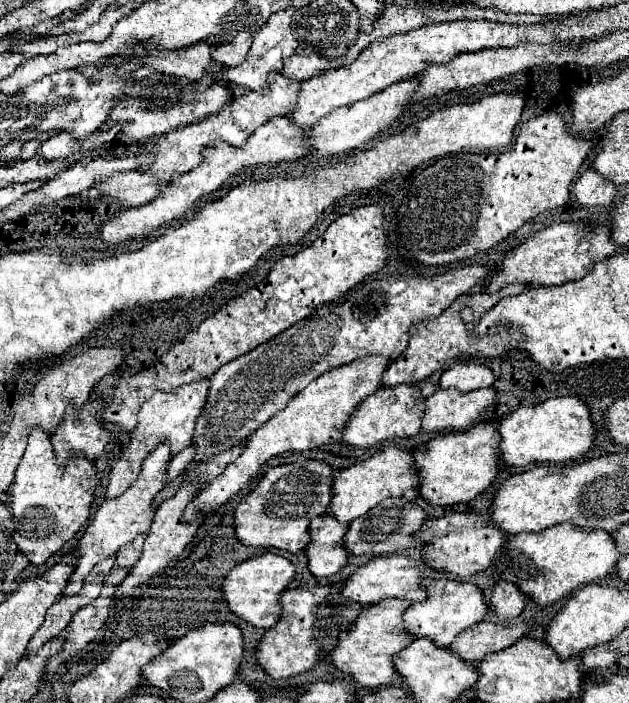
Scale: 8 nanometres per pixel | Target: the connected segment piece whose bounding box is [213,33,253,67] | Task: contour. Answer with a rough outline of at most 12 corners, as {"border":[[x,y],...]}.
{"border":[[239,33],[233,45],[213,49],[213,59],[225,65],[245,61],[253,35]]}

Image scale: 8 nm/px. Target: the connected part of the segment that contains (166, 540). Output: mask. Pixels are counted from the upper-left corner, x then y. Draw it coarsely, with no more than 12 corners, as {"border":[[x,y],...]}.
{"border":[[185,485],[157,507],[137,565],[113,603],[183,553],[201,521],[183,509],[201,487]]}

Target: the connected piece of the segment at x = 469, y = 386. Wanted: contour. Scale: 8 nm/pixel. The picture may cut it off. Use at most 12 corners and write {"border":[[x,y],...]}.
{"border":[[457,363],[441,375],[441,389],[491,387],[489,367]]}

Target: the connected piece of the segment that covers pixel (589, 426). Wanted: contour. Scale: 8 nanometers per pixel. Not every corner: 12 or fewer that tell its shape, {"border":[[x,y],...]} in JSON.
{"border":[[559,397],[499,423],[503,461],[565,463],[593,447],[585,401]]}

